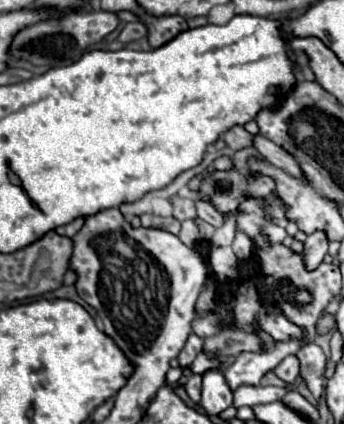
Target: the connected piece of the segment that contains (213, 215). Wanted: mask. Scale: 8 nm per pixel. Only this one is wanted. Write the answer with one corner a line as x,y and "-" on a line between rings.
195,200
195,206
197,206
197,216
203,218
205,222
209,222
209,224
213,224
213,226
221,226
221,224
223,224
221,214
219,214
209,202
205,202
205,200

